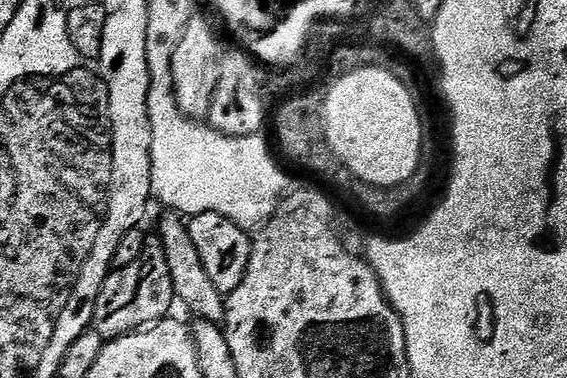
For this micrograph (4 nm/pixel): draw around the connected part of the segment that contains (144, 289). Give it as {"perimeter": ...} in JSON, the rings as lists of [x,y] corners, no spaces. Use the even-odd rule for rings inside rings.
{"perimeter":[[[148,236],[144,239],[144,250],[138,256],[138,260],[134,260],[134,264],[126,264],[126,268],[121,270],[112,270],[102,284],[94,308],[91,329],[96,330],[98,336],[102,336],[106,340],[134,334],[138,330],[164,321],[165,318],[169,317],[171,310],[168,309],[174,306],[175,302],[174,280],[170,280],[170,268],[166,265],[166,252],[160,246],[159,237]]]}

